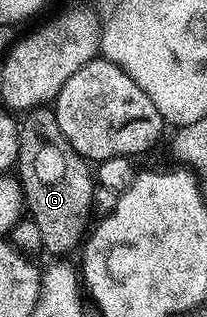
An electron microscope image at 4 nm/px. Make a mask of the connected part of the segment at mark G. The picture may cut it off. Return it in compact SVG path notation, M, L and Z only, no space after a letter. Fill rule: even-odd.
M41 105L31 108L25 114L19 126L18 140L20 149L17 151L16 175L22 186L23 200L33 222L39 226L43 250L52 253L54 257L60 257L75 249L81 244L85 236L88 215L93 212L93 200L95 182L87 160L78 155L71 147L71 143L64 137L56 121L53 108Z

